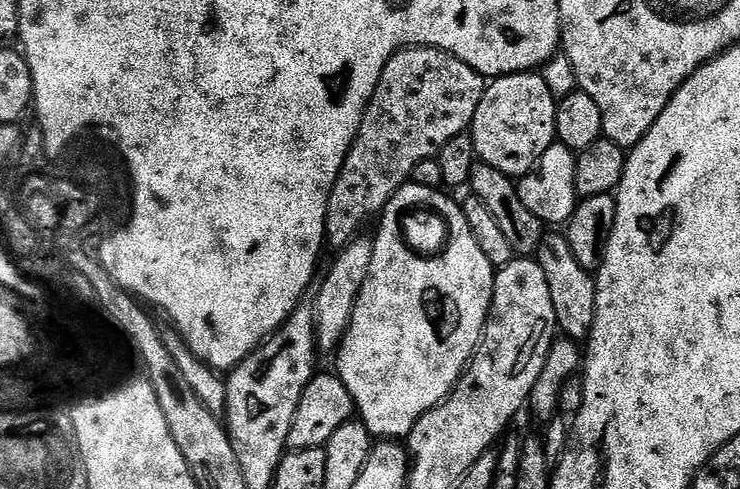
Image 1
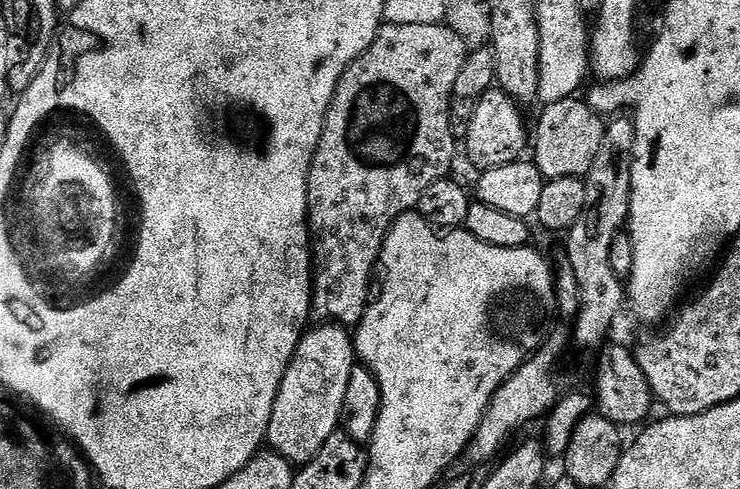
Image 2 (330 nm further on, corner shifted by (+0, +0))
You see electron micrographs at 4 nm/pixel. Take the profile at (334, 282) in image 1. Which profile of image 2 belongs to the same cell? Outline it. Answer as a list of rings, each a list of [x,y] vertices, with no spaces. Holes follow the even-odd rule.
[[[324,322],[316,327],[320,328],[312,326],[305,331],[304,337],[294,350],[294,358],[282,378],[280,393],[274,402],[266,437],[267,447],[282,454],[282,458],[286,458],[293,466],[309,464],[318,454],[318,450],[322,450],[326,438],[330,438],[330,434],[334,434],[341,427],[346,402],[346,385],[350,382],[350,374],[358,367],[354,336],[345,325]]]

